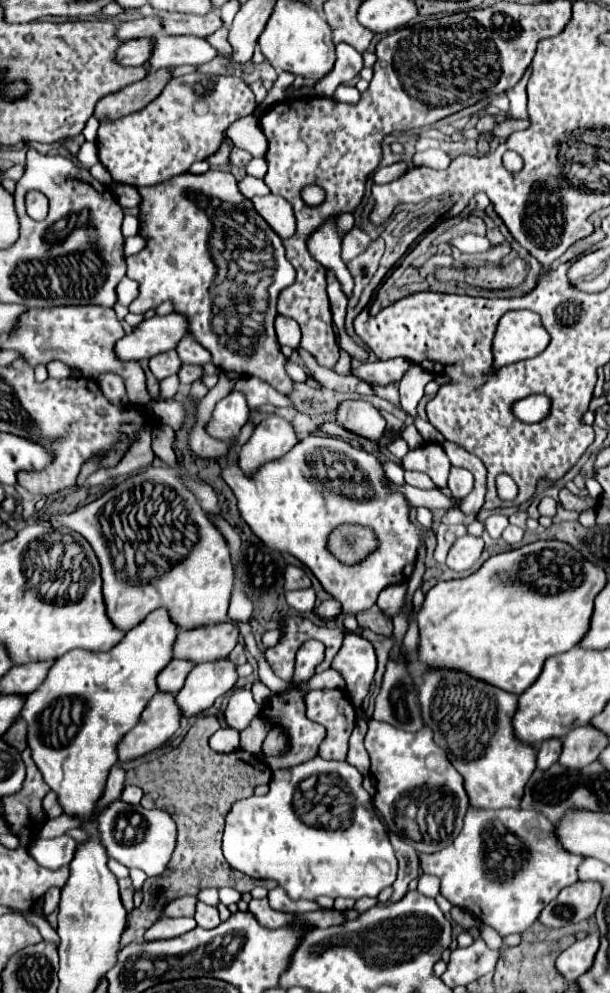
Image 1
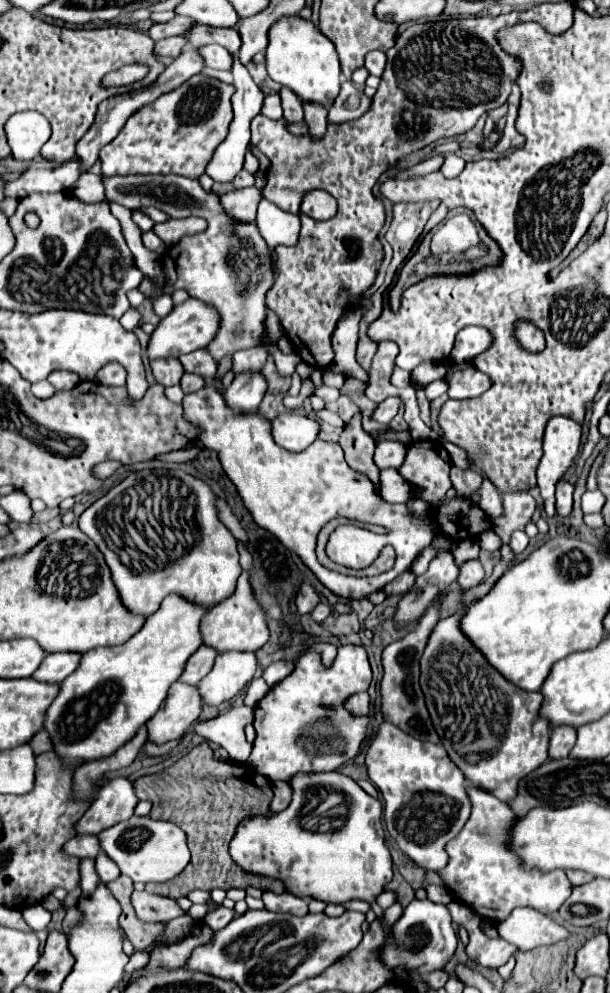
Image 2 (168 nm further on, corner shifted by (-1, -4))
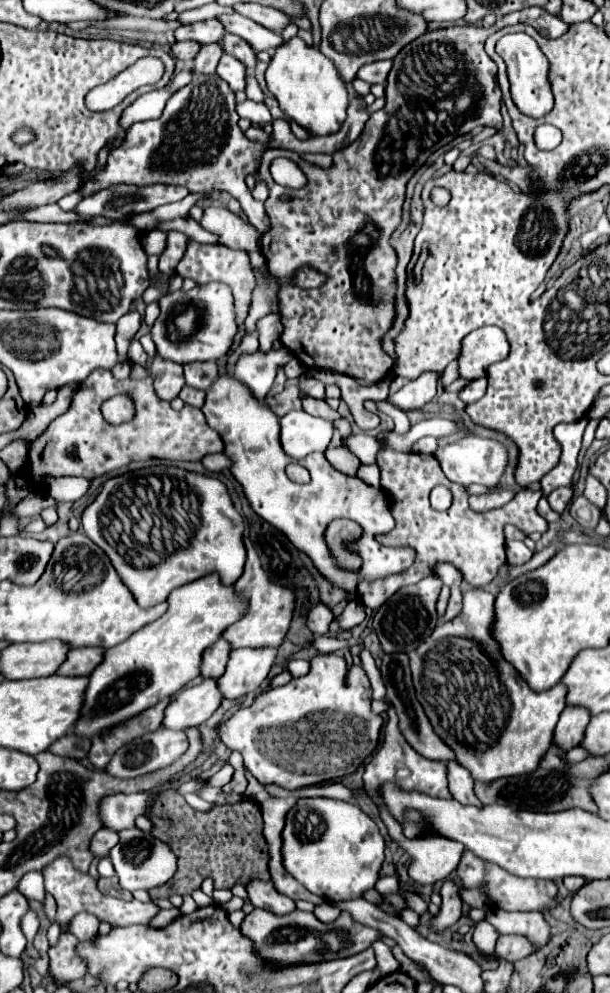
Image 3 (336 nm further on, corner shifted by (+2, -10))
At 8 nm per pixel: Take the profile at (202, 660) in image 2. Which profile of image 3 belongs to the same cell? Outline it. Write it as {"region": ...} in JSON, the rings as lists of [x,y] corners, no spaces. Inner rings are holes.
{"region":[[[220,638],[218,642],[214,642],[206,652],[204,652],[204,660],[202,660],[202,676],[206,678],[220,678],[226,670],[228,658],[230,658],[232,646],[228,640]]]}

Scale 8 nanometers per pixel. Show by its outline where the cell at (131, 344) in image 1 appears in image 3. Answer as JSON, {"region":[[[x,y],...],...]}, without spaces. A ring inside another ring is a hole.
{"region":[[[222,282],[194,286],[192,290],[176,290],[160,298],[160,316],[156,318],[150,334],[156,344],[158,356],[178,364],[198,360],[218,360],[232,348],[238,334],[232,290]],[[192,326],[192,330],[190,330]],[[174,336],[174,338],[172,338]]]}

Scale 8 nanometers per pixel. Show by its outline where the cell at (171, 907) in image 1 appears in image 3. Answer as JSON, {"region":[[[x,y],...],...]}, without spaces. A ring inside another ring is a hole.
{"region":[[[58,856],[54,862],[44,866],[42,874],[44,874],[46,890],[56,898],[56,904],[58,904],[56,922],[60,924],[62,932],[68,932],[70,920],[80,912],[94,914],[100,922],[108,922],[112,928],[122,928],[122,926],[132,926],[132,924],[148,924],[154,918],[154,914],[158,912],[158,906],[154,902],[146,902],[146,904],[138,902],[138,900],[124,902],[124,900],[118,900],[118,898],[102,894],[96,888],[96,878],[76,870],[68,856]]]}

